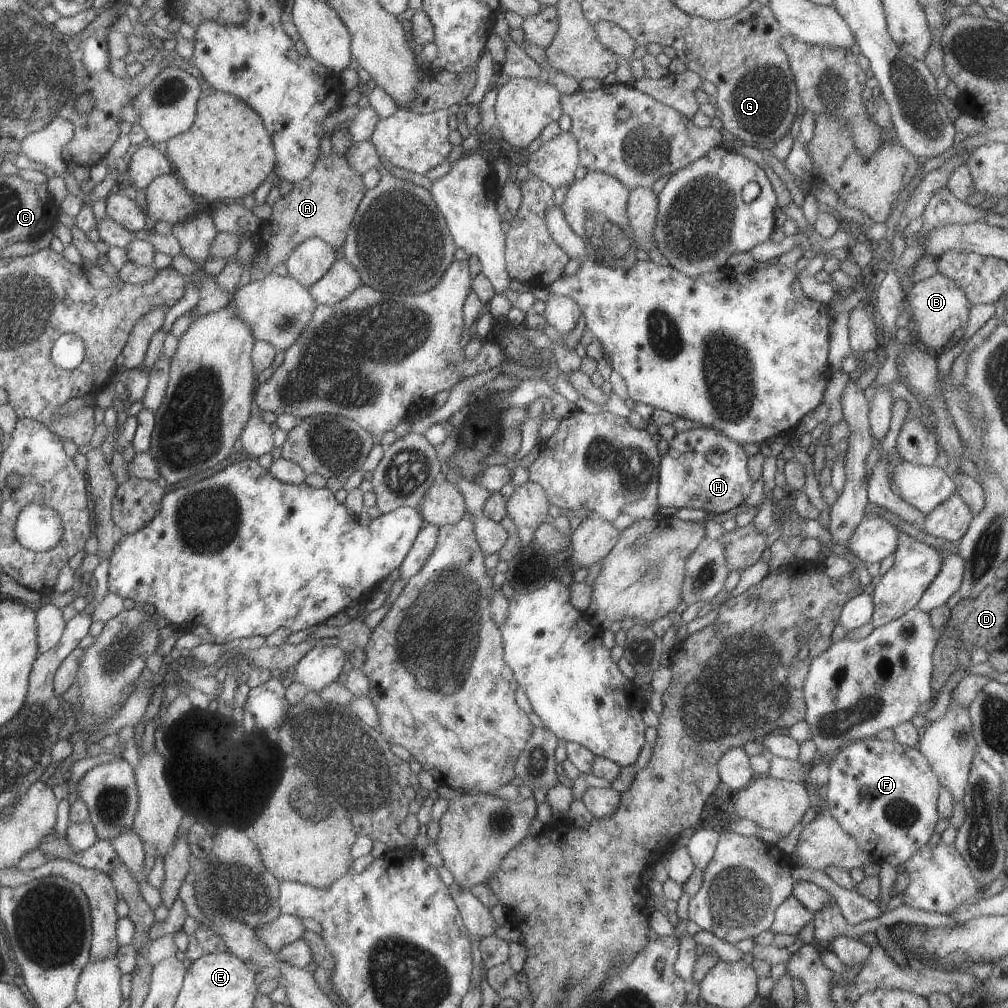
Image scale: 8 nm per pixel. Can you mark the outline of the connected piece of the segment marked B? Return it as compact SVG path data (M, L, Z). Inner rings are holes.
M939 271L911 284L907 290L907 301L910 304L910 318L916 324L917 344L935 356L947 348L953 332L965 326L972 307L957 283Z

